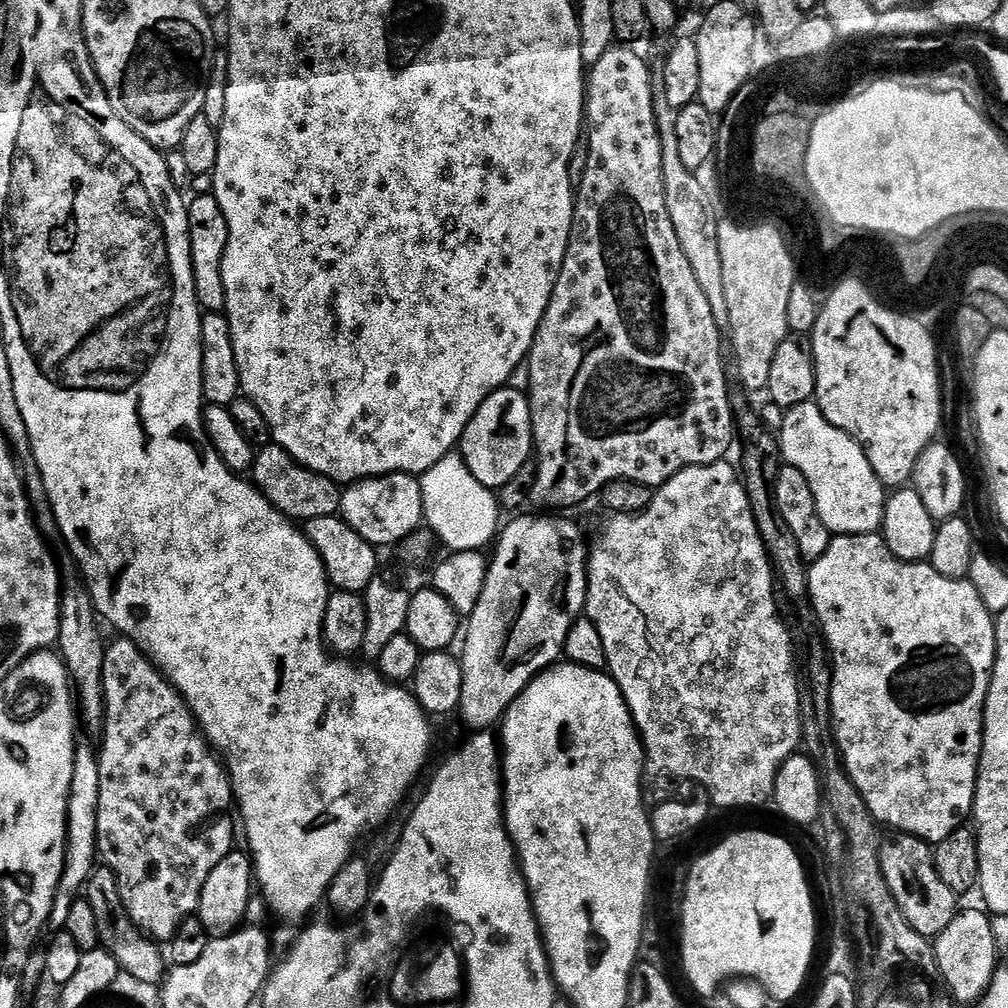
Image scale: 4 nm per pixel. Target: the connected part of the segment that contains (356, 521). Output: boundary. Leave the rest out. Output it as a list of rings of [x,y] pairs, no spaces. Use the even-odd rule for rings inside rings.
[[[391,472],[388,476],[374,476],[343,489],[339,515],[344,523],[354,529],[363,540],[373,546],[396,544],[408,539],[421,527],[425,519],[425,489],[415,475],[407,472]]]

